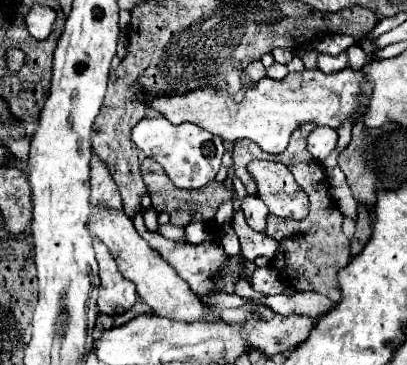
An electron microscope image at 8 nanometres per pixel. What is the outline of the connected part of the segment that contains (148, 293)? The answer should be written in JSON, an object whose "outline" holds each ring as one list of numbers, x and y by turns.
{"outline":[[92,207,88,217,88,229,110,249,120,273,136,285,138,295,154,309,154,315,188,323,206,321,206,305,196,297,196,293,192,293,188,283,174,271,174,267,166,263,162,255,138,235,132,225,132,217,124,209,112,211,112,207]]}

